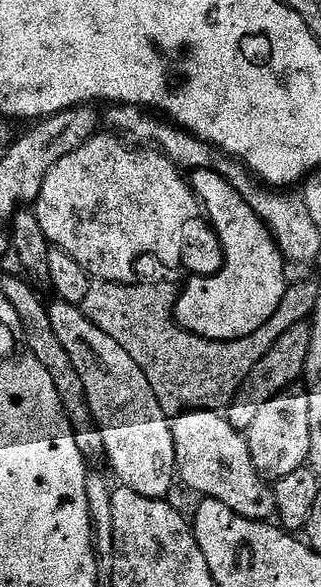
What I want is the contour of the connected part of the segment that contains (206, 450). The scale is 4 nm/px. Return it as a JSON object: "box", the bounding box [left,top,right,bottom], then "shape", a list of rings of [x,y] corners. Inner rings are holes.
{"box":[171,411,265,505],"shape":[[[185,411],[171,421],[171,428],[173,442],[176,444],[179,475],[188,479],[188,484],[194,491],[206,491],[208,472],[212,476],[220,476],[225,468],[230,475],[236,476],[237,501],[235,500],[235,503],[255,505],[258,486],[265,480],[265,477],[258,474],[254,467],[248,440],[240,430],[231,425],[227,415],[219,411]]]}

